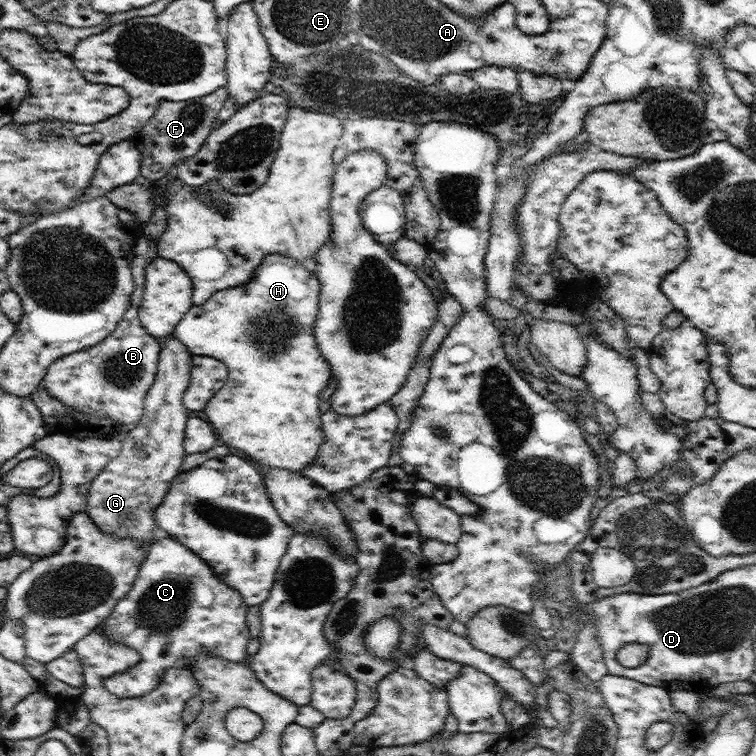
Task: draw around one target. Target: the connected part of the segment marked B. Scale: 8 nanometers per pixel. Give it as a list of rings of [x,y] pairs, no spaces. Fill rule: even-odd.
[[[146,234],[140,237],[131,261],[134,291],[130,295],[130,307],[116,328],[100,344],[52,362],[42,381],[42,387],[64,406],[89,415],[102,413],[125,430],[138,424],[142,418],[144,399],[154,383],[161,351],[158,340],[148,334],[138,316],[145,289],[146,267],[148,261],[158,255],[157,242],[148,239]]]

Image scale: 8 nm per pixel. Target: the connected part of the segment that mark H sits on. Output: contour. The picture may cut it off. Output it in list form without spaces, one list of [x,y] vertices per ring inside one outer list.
[[[270,253],[264,257],[260,266],[256,268],[252,280],[244,286],[236,286],[234,288],[226,288],[223,291],[215,292],[206,303],[201,305],[192,305],[190,310],[182,317],[182,320],[174,328],[172,336],[176,336],[193,356],[211,356],[221,360],[228,368],[228,378],[224,386],[208,401],[202,415],[215,428],[215,432],[228,445],[245,452],[247,455],[256,459],[264,466],[270,466],[270,469],[280,468],[290,471],[304,470],[310,464],[315,463],[317,453],[322,441],[324,441],[324,432],[322,432],[322,420],[320,412],[320,393],[327,388],[332,376],[330,364],[324,360],[324,356],[320,354],[316,336],[314,336],[314,327],[316,319],[320,314],[320,284],[318,277],[315,275],[314,269],[306,269],[304,264],[292,258],[290,255],[282,253]]]

